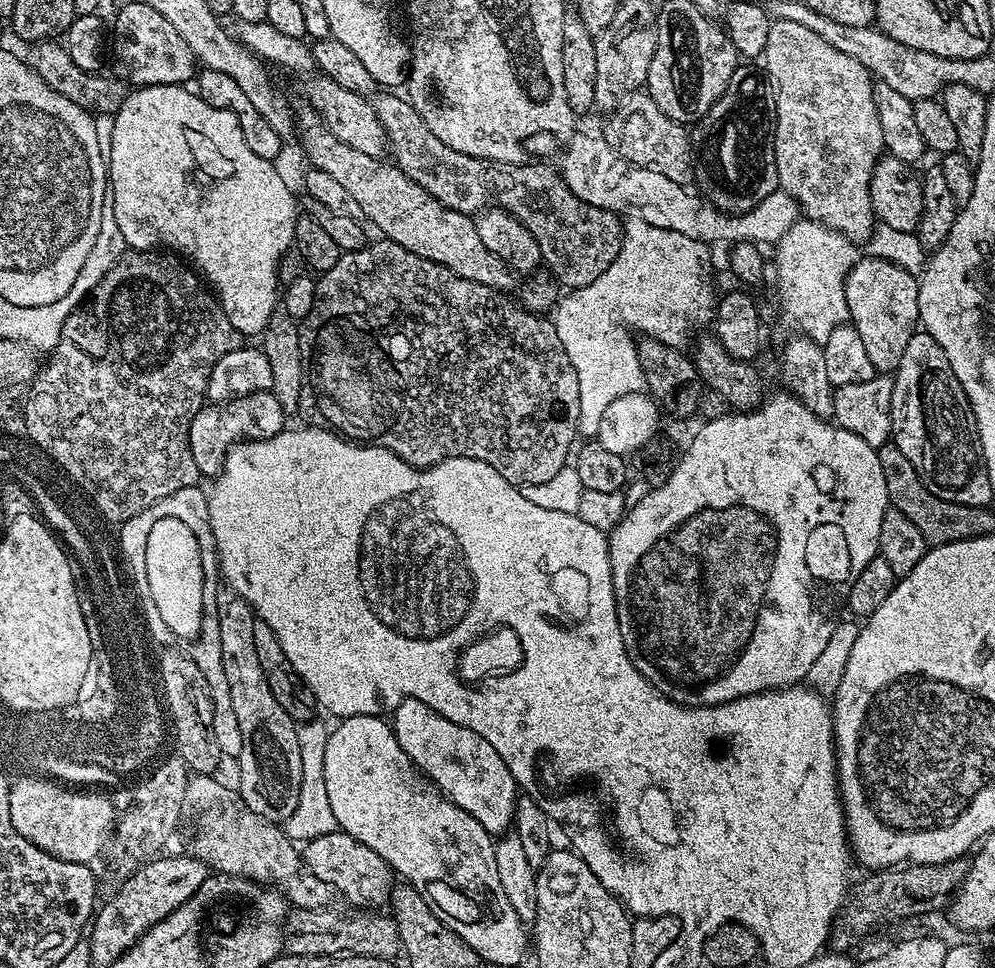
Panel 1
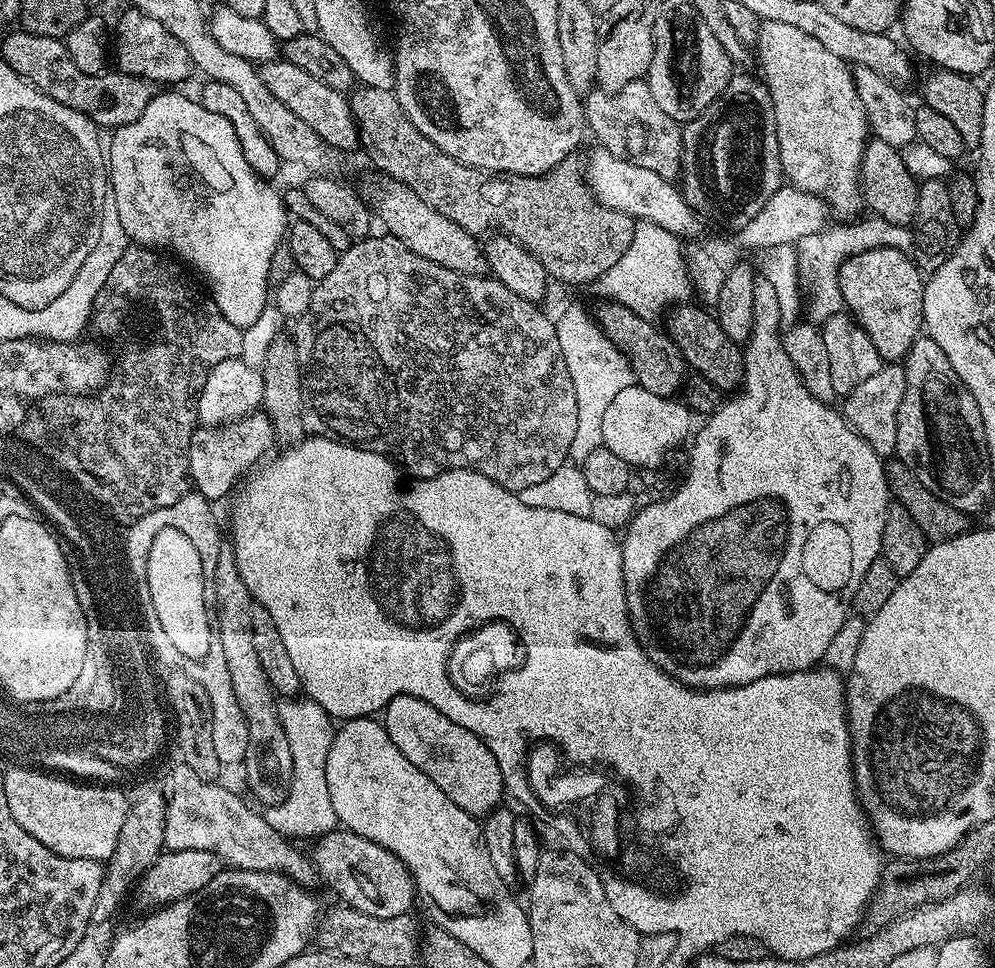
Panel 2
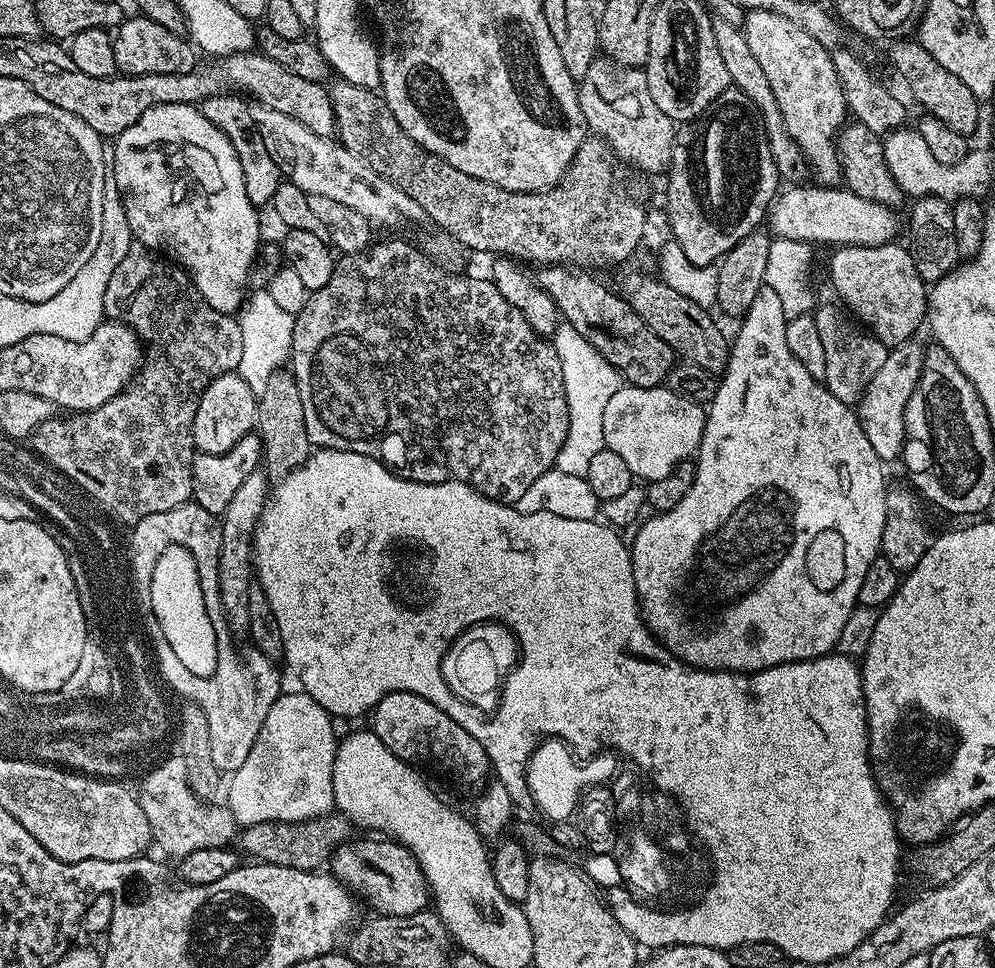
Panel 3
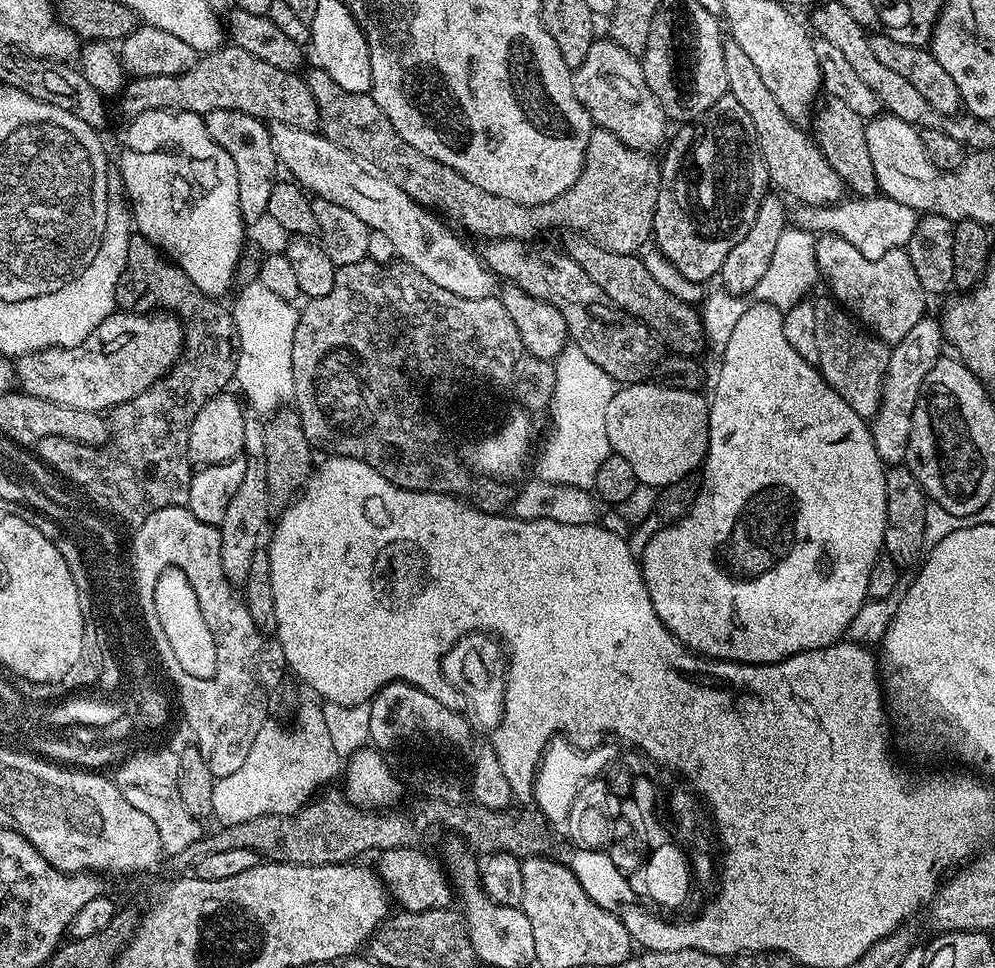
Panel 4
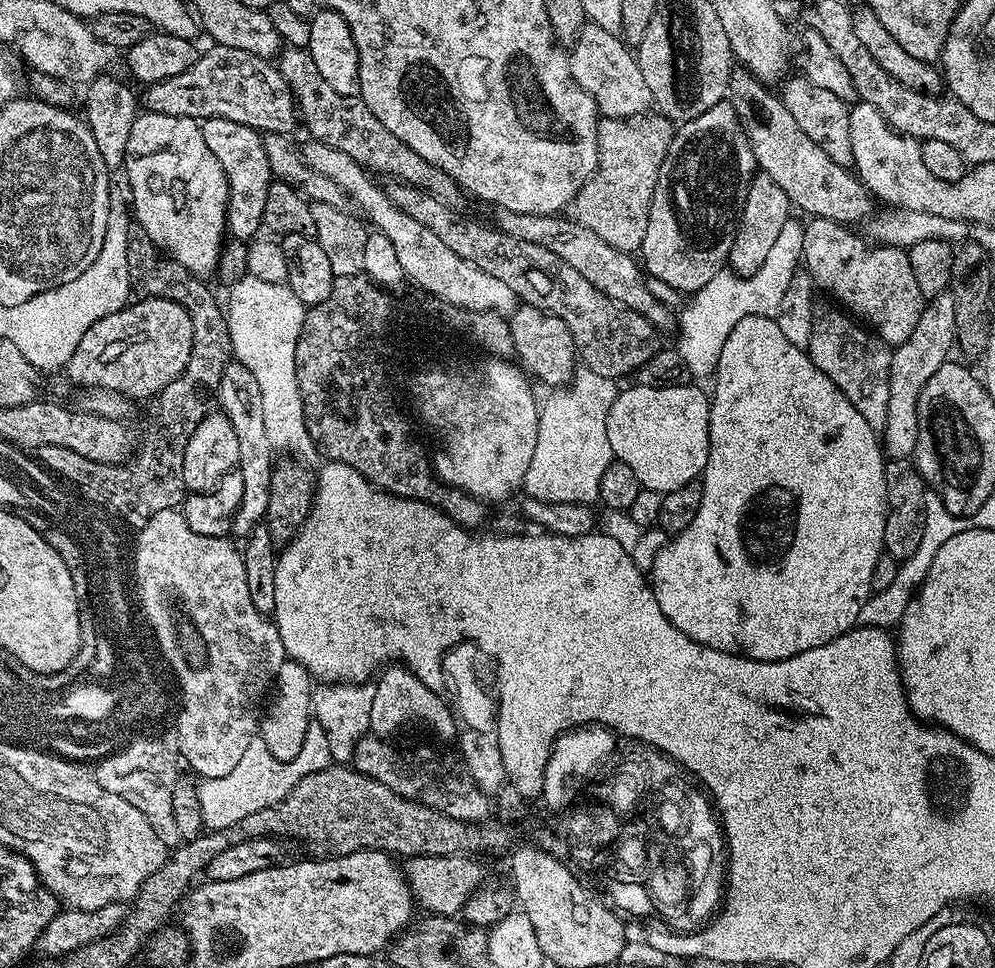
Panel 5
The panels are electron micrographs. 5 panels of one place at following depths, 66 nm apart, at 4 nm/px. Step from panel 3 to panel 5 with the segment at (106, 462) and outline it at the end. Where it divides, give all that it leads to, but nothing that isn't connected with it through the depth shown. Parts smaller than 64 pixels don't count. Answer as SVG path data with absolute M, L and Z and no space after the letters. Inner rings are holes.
M138 226L130 230L130 238L126 241L128 251L128 269L133 285L140 288L145 297L160 296L164 300L173 300L182 305L190 314L190 322L194 330L194 342L192 343L192 357L186 366L186 370L170 386L166 386L155 397L156 421L148 428L148 433L144 436L144 441L139 441L134 455L127 462L117 466L114 464L103 464L102 462L90 462L90 458L82 458L80 454L74 454L74 450L66 450L56 447L48 452L52 458L54 467L60 468L65 475L77 480L85 487L85 492L92 506L100 510L107 510L109 513L122 515L131 521L145 521L154 518L154 514L162 514L162 510L176 510L183 505L186 489L182 478L182 454L186 450L186 442L190 434L196 429L196 424L202 422L202 418L208 415L210 405L204 400L212 400L218 390L218 382L222 378L222 370L230 362L232 356L232 343L228 333L228 322L225 309L216 301L216 296L207 288L205 281L201 277L195 276L186 266L182 266L171 256L165 256L157 248L150 234Z

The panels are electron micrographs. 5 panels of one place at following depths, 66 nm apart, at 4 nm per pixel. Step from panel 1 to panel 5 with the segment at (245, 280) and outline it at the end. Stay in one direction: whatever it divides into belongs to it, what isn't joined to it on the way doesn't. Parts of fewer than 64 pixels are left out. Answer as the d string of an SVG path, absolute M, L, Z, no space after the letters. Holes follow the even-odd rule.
M141 111L130 131L122 172L128 175L126 188L130 193L130 208L138 227L150 234L150 238L165 256L171 256L195 276L211 277L226 243L228 183L218 158L210 154L210 146L206 146L206 138L202 138L199 123L189 116Z

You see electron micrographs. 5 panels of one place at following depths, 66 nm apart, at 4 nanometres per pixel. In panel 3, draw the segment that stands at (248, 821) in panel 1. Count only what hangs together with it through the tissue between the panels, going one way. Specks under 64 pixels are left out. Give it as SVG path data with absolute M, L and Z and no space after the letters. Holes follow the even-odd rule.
M172 761L155 772L138 799L150 822L152 844L160 847L168 856L183 858L194 854L194 850L226 848L237 839L238 823L227 807L203 805L192 800L191 792L185 787L182 763Z

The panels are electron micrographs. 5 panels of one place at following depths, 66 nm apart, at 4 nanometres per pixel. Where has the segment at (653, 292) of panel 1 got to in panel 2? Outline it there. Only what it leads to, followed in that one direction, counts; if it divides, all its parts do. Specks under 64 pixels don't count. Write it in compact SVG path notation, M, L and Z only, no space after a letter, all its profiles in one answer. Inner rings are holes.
M648 221L637 223L629 249L606 274L595 281L594 288L604 296L602 298L622 304L640 317L651 320L661 311L662 314L670 307L689 301L694 292L681 239ZM572 304L561 316L555 317L555 322L558 346L562 350L562 358L566 358L566 370L570 370L570 382L574 382L574 398L578 398L578 430L574 433L574 442L570 442L568 454L573 461L582 462L586 458L586 454L601 447L602 414L606 414L606 406L610 406L610 402L614 402L615 395L634 382L633 372L627 358L605 338L604 331L586 309Z

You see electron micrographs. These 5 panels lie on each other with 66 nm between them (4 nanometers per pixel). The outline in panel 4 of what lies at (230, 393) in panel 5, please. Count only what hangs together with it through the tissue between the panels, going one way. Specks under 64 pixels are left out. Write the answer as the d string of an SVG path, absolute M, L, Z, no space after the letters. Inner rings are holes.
M248 418L244 422L244 450L246 457L246 474L242 478L234 498L230 498L230 506L226 506L226 514L218 525L220 529L220 557L222 570L228 583L242 586L250 574L250 561L261 547L260 535L269 527L268 512L272 508L270 490L266 486L266 438L264 437L265 421L260 418Z

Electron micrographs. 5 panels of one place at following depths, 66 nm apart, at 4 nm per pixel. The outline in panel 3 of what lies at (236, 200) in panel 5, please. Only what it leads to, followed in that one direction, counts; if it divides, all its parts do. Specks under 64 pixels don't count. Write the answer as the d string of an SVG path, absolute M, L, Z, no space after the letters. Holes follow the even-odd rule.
M240 94L211 96L200 101L198 105L200 113L210 118L210 122L214 122L214 126L218 126L218 130L222 130L226 138L230 138L230 146L234 146L238 162L242 162L242 178L246 178L246 194L250 202L257 206L263 204L268 206L274 198L274 190L278 190L278 186L282 183L282 173L276 165L276 159L270 154L254 118L250 118L248 106L249 101Z

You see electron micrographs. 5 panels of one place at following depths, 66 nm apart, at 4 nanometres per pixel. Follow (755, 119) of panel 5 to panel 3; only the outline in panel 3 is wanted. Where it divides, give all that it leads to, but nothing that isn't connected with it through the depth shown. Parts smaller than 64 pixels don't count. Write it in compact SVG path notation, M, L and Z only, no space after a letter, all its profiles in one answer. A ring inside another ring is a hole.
M713 15L712 29L714 30L714 43L717 44L722 62L726 66L726 74L731 87L742 90L742 94L746 94L746 98L750 98L750 102L760 116L760 121L764 123L766 138L770 142L770 154L774 158L774 166L778 170L781 181L803 181L800 179L809 175L808 163L804 160L802 150L798 150L798 142L794 142L794 138L790 138L790 134L782 122L782 110L778 110L778 101L774 99L774 90L770 90L770 82L766 79L762 65L758 63L758 58L754 58L749 44L746 43L743 27L726 22L726 18L718 18Z

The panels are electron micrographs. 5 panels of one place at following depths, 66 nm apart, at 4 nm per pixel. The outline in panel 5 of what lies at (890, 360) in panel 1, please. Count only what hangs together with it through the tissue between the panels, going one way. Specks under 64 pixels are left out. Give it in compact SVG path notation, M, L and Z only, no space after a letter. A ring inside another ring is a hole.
M811 217L804 224L802 234L802 264L812 276L812 283L817 289L832 292L831 299L839 302L857 321L863 322L875 332L885 344L895 346L910 338L914 326L918 326L918 318L922 314L926 298L922 290L918 290L918 281L914 279L914 270L910 270L910 258L902 248L873 246L859 240L851 227L839 224L826 218Z

